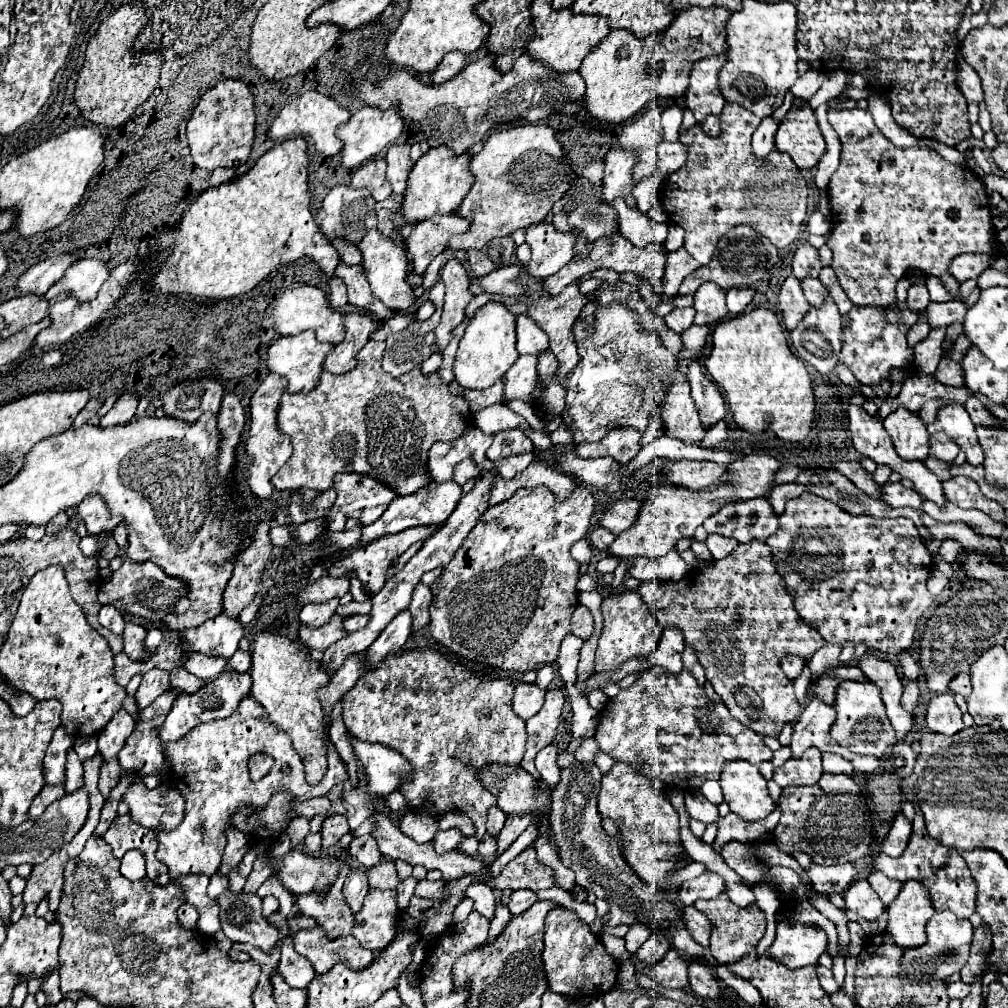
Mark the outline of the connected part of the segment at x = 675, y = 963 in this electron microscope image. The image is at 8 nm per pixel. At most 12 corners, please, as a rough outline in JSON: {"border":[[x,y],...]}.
{"border":[[670,949],[650,977],[666,989],[686,989],[686,959]]}

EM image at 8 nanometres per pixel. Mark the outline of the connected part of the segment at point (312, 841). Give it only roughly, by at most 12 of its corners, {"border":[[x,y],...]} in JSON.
{"border":[[308,833],[304,839],[304,851],[316,855],[320,845],[320,833]]}

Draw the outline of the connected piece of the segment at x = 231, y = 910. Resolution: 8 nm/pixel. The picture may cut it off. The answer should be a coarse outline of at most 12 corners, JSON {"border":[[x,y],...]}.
{"border":[[226,891],[218,899],[232,941],[272,953],[280,929],[262,917],[258,895]]}

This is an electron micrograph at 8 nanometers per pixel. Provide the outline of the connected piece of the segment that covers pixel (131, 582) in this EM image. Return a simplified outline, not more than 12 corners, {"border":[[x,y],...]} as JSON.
{"border":[[156,563],[124,565],[100,603],[148,621],[188,609],[188,585]]}

